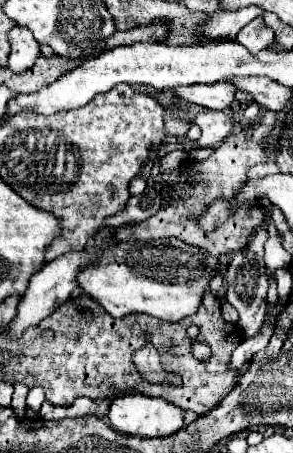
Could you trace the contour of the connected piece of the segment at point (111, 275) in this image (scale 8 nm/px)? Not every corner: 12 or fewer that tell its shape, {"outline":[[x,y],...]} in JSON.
{"outline":[[120,241],[78,273],[112,317],[196,313],[218,259]]}

